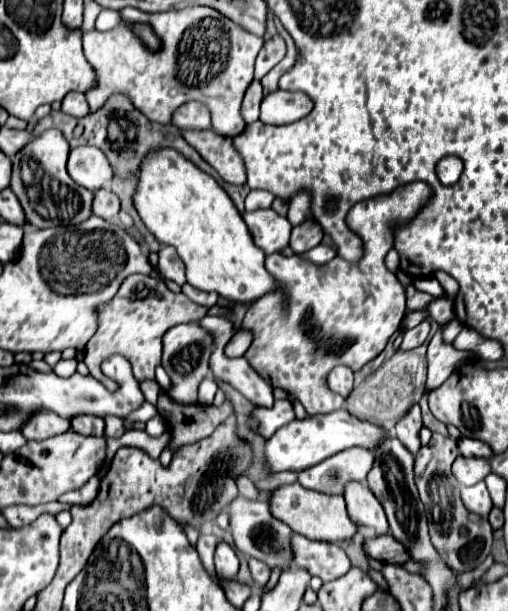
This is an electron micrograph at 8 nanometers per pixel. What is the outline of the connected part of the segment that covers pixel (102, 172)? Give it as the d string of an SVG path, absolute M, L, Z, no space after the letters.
M94 145L74 147L70 151L68 173L80 187L86 187L90 191L108 187L114 179L114 169L108 157Z

